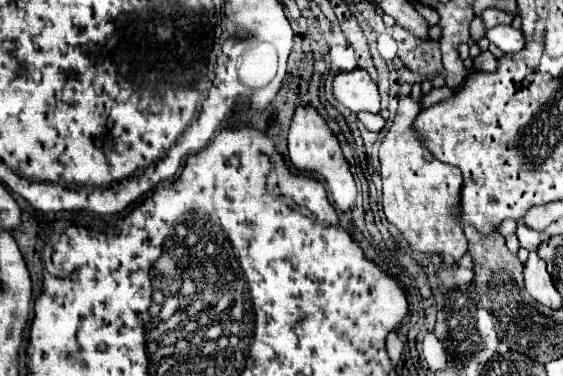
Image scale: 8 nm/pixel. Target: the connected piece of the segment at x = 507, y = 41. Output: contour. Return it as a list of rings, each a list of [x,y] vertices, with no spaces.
[[[497,25],[487,31],[487,39],[495,43],[503,53],[517,53],[525,47],[525,37],[521,29],[511,25]]]

